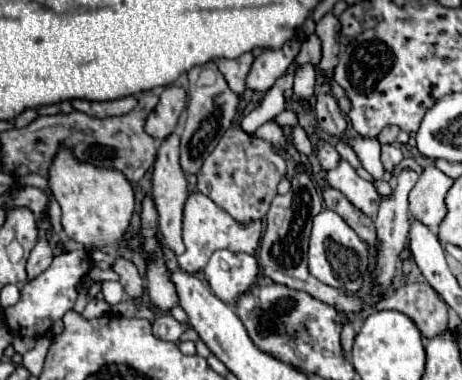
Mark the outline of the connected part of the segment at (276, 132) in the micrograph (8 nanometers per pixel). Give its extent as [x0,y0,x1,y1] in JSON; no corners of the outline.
[254,121,286,147]

